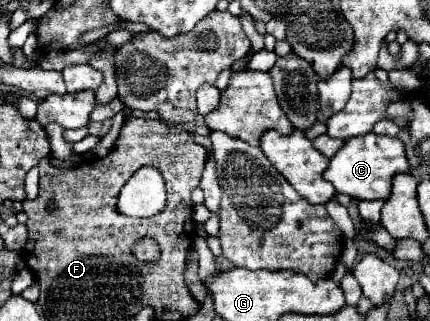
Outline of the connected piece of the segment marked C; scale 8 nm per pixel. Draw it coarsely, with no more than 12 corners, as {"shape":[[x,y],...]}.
{"shape":[[348,138],[322,176],[356,200],[386,200],[410,172],[402,140]]}

